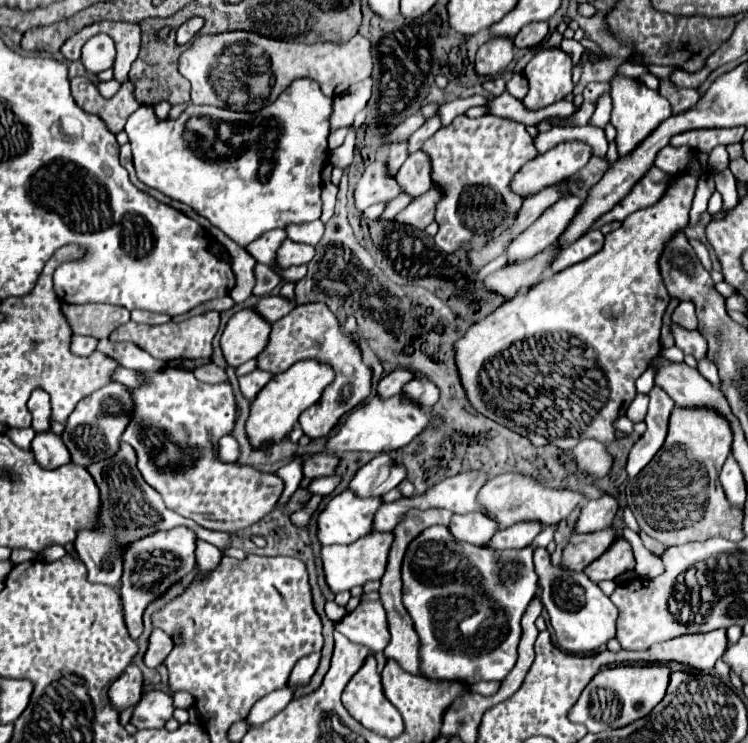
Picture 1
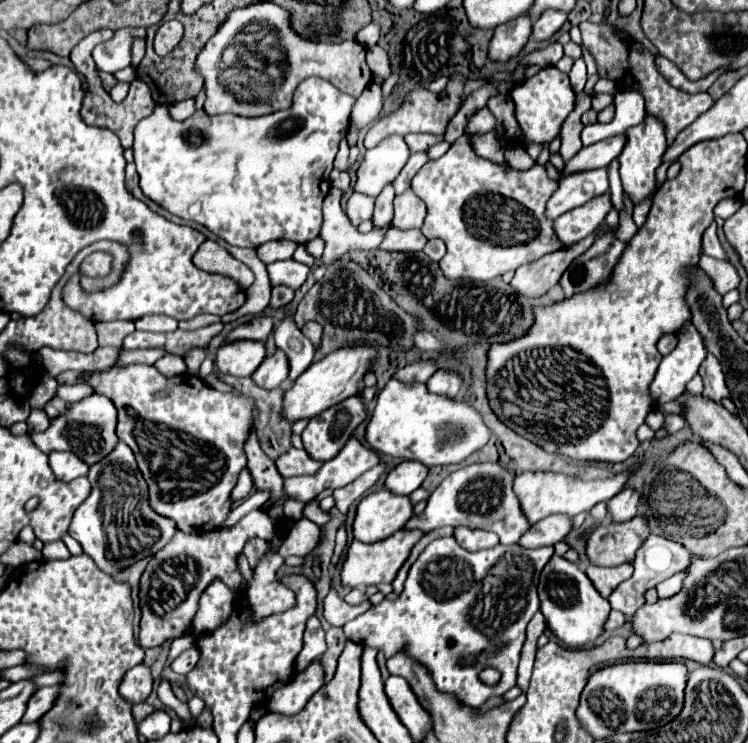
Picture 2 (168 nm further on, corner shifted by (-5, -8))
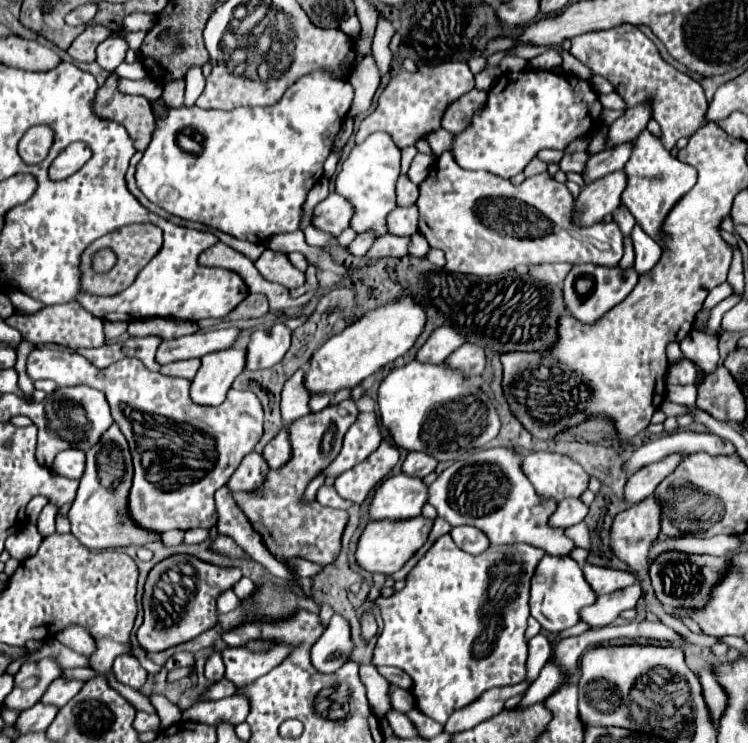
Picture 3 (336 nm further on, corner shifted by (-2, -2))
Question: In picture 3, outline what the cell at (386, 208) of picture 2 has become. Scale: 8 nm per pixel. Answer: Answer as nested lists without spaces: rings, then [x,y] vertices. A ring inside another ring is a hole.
[[[360,234],[360,236],[356,236],[356,238],[350,242],[348,252],[350,252],[352,256],[364,256],[364,254],[368,252],[368,248],[372,246],[372,242],[374,242],[372,234]]]

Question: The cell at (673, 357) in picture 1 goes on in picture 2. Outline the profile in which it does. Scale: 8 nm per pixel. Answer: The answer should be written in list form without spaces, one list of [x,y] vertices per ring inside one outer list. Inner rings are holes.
[[[691,320],[681,326],[681,330],[677,332],[677,340],[677,348],[661,360],[659,370],[651,382],[651,398],[657,404],[677,400],[707,356],[701,334]]]

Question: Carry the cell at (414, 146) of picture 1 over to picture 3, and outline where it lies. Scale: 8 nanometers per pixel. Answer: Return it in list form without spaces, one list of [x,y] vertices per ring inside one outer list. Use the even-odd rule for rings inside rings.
[[[400,176],[396,184],[396,194],[398,194],[398,206],[412,206],[416,204],[418,198],[418,186],[414,186],[408,176]]]

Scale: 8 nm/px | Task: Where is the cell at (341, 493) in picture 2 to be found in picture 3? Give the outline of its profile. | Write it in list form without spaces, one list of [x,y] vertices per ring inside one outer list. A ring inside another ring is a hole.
[[[382,440],[380,446],[366,460],[340,474],[334,486],[342,498],[362,504],[376,488],[376,484],[382,482],[382,478],[392,472],[398,460],[400,460],[400,450],[394,444]]]

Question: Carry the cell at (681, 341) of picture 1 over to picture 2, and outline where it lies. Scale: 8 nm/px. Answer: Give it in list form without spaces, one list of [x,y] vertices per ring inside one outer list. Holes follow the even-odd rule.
[[[707,356],[699,368],[699,374],[703,378],[703,384],[705,384],[705,390],[703,390],[703,396],[711,398],[711,400],[717,400],[721,402],[721,398],[729,396],[729,390],[725,386],[725,376],[723,376],[723,370],[721,370],[721,364],[719,360],[715,360],[715,356]]]

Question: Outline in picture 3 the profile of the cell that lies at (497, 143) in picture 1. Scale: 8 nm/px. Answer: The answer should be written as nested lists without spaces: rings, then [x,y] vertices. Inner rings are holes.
[[[444,152],[436,166],[430,170],[428,178],[418,186],[420,234],[426,236],[432,248],[440,248],[446,254],[446,268],[450,272],[462,272],[474,276],[496,276],[514,270],[518,264],[546,264],[546,262],[566,262],[566,264],[596,264],[614,268],[624,254],[624,236],[618,224],[598,222],[592,226],[574,224],[574,198],[570,190],[552,180],[548,172],[526,178],[520,186],[512,186],[508,180],[496,178],[494,174],[470,172],[456,166],[450,152]]]

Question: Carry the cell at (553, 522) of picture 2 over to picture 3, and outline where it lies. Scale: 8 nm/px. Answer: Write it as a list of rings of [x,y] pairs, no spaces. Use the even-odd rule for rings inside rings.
[[[564,498],[564,500],[558,504],[556,512],[552,514],[550,522],[552,522],[552,526],[568,528],[568,526],[572,526],[572,524],[582,522],[582,520],[586,518],[586,514],[588,514],[588,506],[586,506],[580,498]]]

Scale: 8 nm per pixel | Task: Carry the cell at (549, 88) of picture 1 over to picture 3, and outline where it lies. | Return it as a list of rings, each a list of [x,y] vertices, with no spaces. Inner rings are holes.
[[[522,70],[522,72],[506,72],[498,78],[498,82],[488,90],[488,100],[484,108],[480,108],[472,122],[452,140],[452,156],[456,164],[464,170],[482,170],[496,174],[500,178],[512,178],[520,174],[526,164],[536,158],[536,154],[544,148],[566,150],[570,142],[588,136],[600,124],[602,104],[588,82],[572,78],[566,72],[552,72],[552,70]]]

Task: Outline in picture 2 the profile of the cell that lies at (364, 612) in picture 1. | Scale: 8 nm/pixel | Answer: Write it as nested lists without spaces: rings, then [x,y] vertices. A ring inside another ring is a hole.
[[[453,536],[437,538],[421,552],[421,556],[411,566],[403,594],[397,600],[385,598],[381,604],[371,606],[367,612],[363,612],[365,616],[361,614],[351,622],[347,622],[343,626],[343,632],[355,644],[381,650],[385,658],[393,656],[397,648],[407,646],[407,652],[429,668],[433,682],[441,692],[451,692],[459,696],[465,704],[481,706],[489,698],[501,696],[515,686],[519,652],[525,642],[525,626],[541,606],[537,596],[539,574],[551,556],[553,546],[525,550],[523,556],[523,548],[517,544],[511,546],[497,544],[489,550],[467,552],[455,542]],[[485,668],[495,668],[501,672],[501,680],[495,686],[487,686],[481,682],[479,672]]]

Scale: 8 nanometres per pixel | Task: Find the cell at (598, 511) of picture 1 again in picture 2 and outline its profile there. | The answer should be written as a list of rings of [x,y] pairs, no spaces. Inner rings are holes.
[[[621,490],[617,496],[613,496],[607,502],[607,512],[611,516],[611,522],[627,522],[637,514],[637,502],[639,502],[639,492],[635,490]]]

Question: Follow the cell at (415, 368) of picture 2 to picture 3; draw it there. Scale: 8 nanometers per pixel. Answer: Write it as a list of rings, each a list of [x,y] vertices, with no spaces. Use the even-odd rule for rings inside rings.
[[[440,326],[430,334],[426,344],[418,350],[416,360],[420,360],[420,362],[444,362],[464,342],[466,342],[466,338],[462,334],[458,334],[450,326]]]

